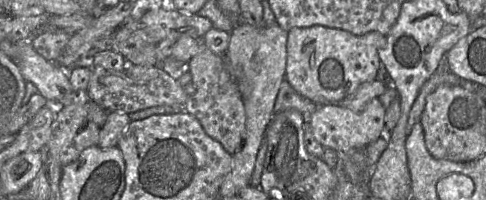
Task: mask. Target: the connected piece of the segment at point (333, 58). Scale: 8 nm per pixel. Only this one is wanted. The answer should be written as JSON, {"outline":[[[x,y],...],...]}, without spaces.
{"outline":[[[323,25],[291,28],[287,36],[285,79],[317,105],[341,103],[360,84],[376,80],[381,65],[379,50],[385,43],[386,36],[378,31],[356,35]]]}

